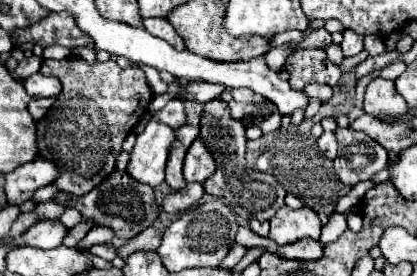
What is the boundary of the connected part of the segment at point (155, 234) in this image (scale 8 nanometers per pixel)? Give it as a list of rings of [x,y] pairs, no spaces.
[[[150,226],[144,232],[140,232],[136,238],[132,238],[124,246],[120,246],[118,248],[118,256],[120,258],[128,258],[134,250],[156,250],[160,246],[162,234],[164,234],[164,228]]]

